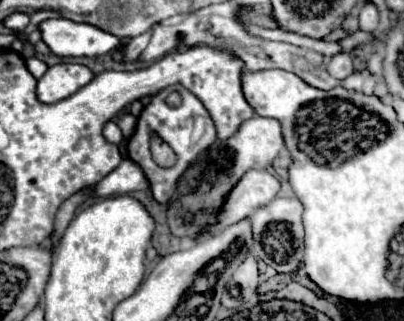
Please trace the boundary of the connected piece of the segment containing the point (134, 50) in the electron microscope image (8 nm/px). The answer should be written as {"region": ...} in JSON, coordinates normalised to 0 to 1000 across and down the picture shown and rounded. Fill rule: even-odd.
{"region":[[[374,93],[354,100],[349,112],[324,118],[324,131],[309,143],[309,187],[339,187],[344,168],[354,162],[354,150],[369,137],[369,118],[374,118]]]}

